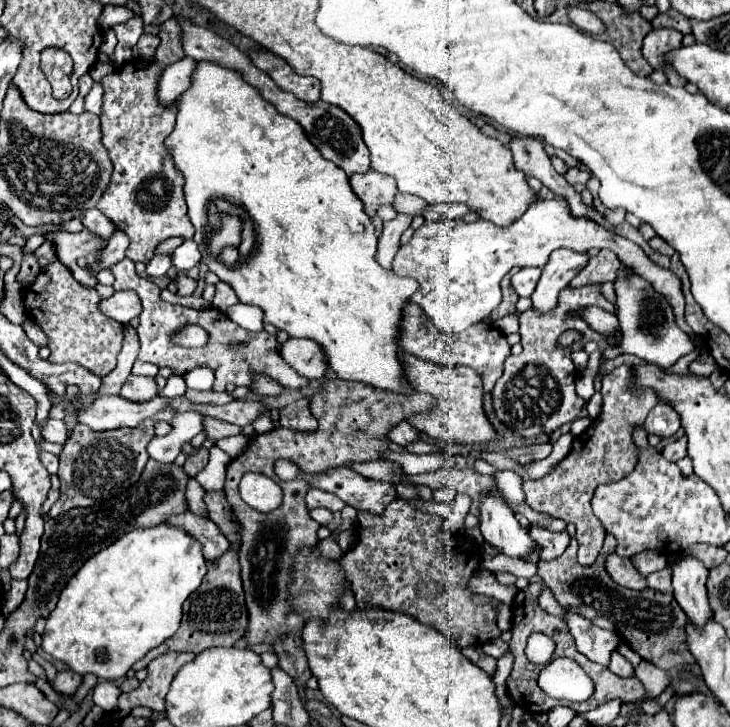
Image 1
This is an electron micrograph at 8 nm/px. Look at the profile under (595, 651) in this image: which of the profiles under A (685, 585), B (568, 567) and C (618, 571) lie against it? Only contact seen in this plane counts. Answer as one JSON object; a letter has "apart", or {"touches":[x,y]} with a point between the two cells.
{"A":"apart","B":{"touches":[579,615]},"C":"apart"}

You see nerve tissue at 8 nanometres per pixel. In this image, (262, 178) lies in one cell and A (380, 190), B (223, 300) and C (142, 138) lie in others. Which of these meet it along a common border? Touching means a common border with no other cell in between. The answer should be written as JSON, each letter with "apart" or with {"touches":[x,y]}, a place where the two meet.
{"A":{"touches":[358,198]},"B":{"touches":[232,288]},"C":{"touches":[180,172]}}

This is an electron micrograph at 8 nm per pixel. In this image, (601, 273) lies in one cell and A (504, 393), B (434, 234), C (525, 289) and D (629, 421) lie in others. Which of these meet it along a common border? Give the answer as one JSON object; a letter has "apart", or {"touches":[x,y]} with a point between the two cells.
{"A":{"touches":[584,285]},"B":{"touches":[613,253]},"C":"apart","D":"apart"}

